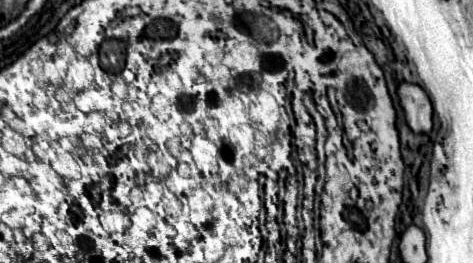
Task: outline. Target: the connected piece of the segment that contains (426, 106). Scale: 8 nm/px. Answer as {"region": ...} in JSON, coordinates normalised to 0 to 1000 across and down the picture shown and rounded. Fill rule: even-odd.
{"region":[[[854,312],[841,335],[841,365],[858,433],[858,464],[871,487],[871,502],[909,510],[918,464],[913,464],[913,395],[905,357],[888,327]]]}

